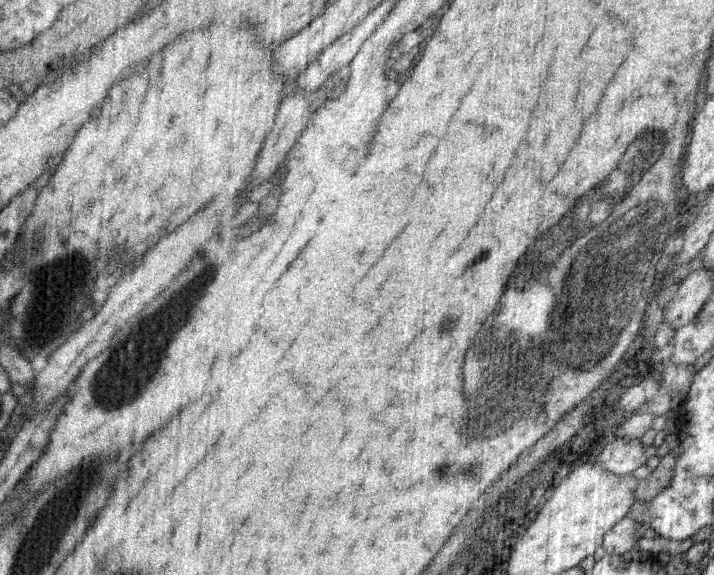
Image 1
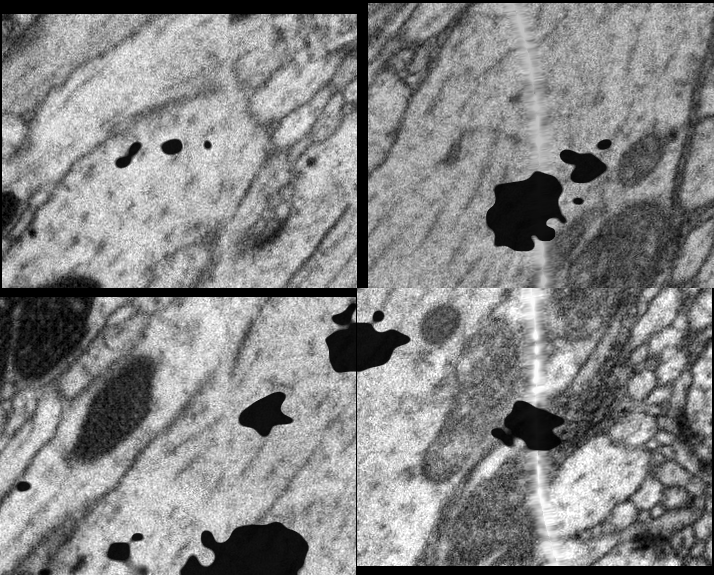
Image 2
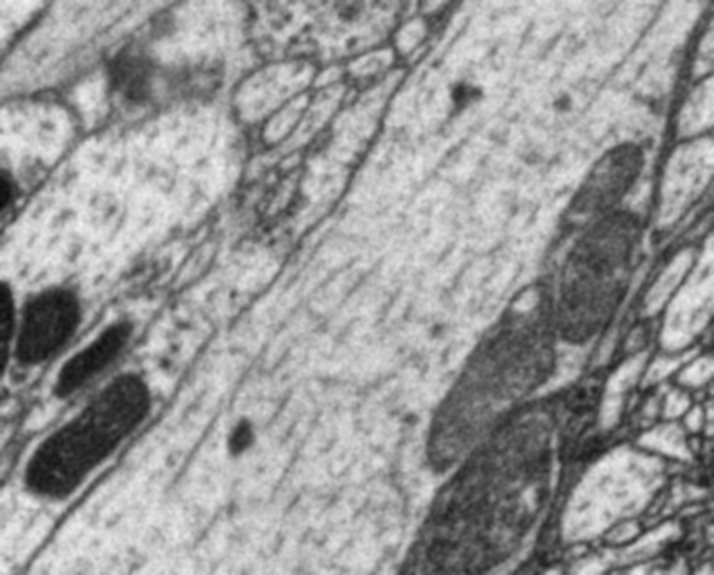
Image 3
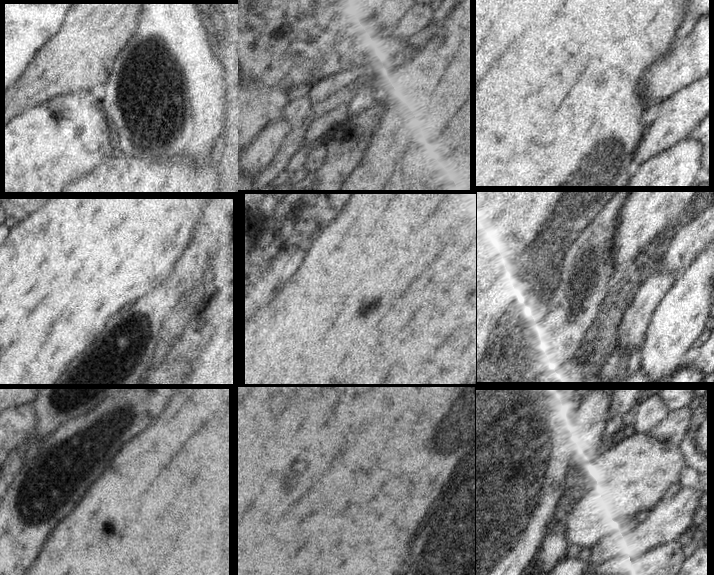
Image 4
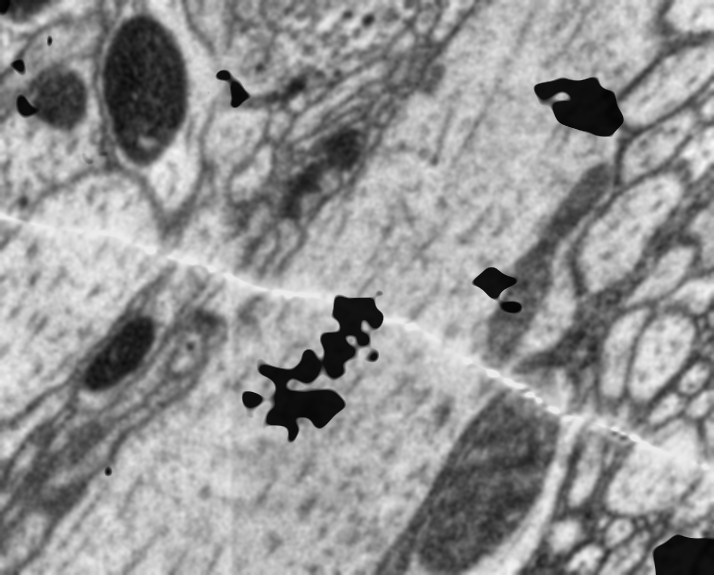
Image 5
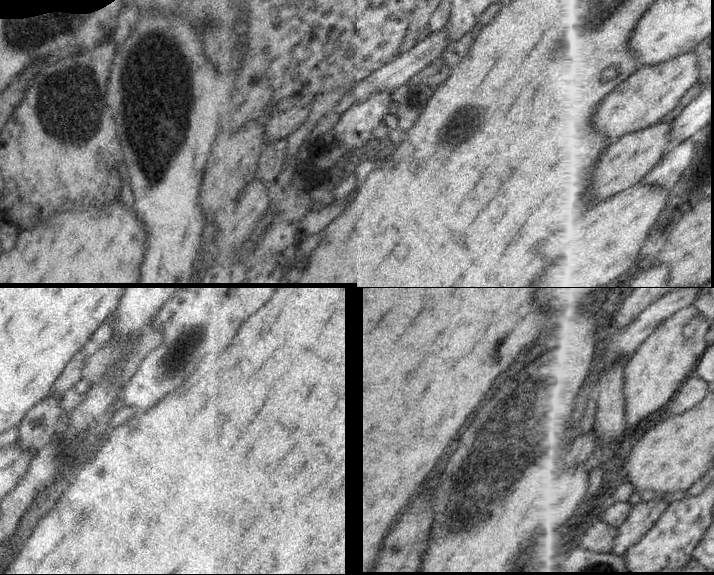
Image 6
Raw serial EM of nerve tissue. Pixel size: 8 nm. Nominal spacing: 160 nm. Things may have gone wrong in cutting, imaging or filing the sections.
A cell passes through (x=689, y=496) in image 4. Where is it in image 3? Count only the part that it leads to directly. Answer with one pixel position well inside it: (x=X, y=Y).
(x=667, y=535)

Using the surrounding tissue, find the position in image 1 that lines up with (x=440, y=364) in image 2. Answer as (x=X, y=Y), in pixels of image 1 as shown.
(x=442, y=368)

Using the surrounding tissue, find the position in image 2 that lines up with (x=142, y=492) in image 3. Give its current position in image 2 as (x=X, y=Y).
(x=142, y=507)

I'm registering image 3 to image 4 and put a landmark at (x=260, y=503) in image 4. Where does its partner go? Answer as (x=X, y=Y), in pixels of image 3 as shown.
(x=259, y=495)

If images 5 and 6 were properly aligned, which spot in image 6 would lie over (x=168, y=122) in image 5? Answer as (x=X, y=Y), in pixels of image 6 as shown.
(x=173, y=127)

